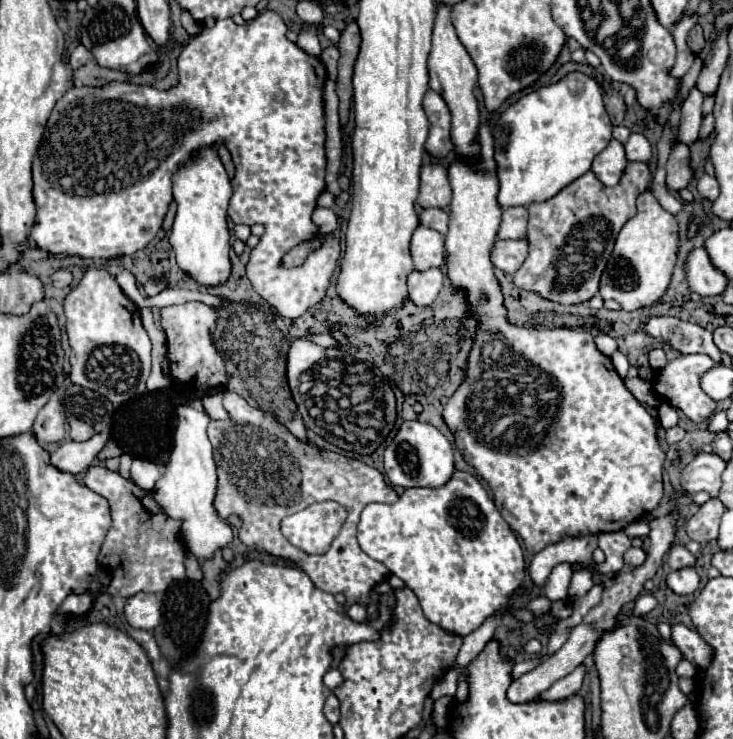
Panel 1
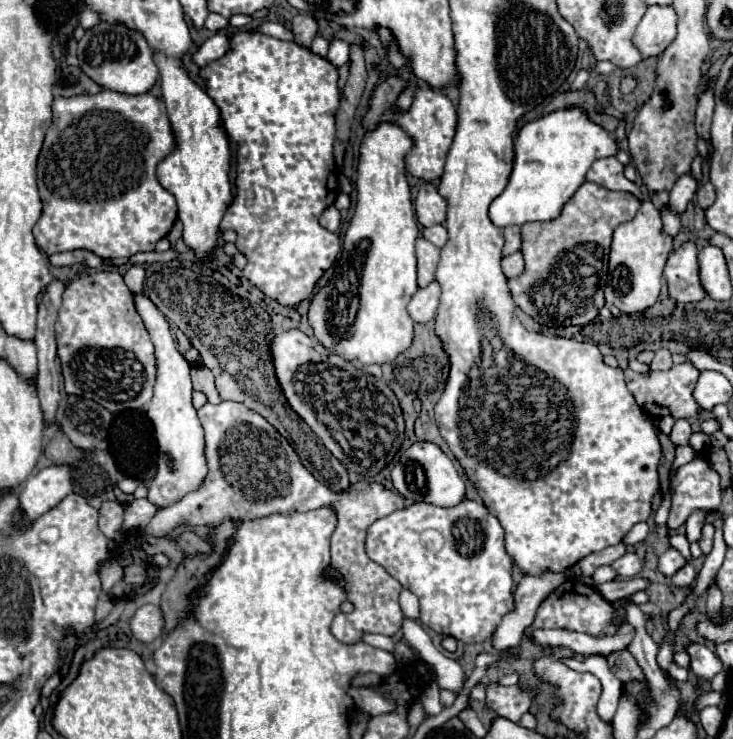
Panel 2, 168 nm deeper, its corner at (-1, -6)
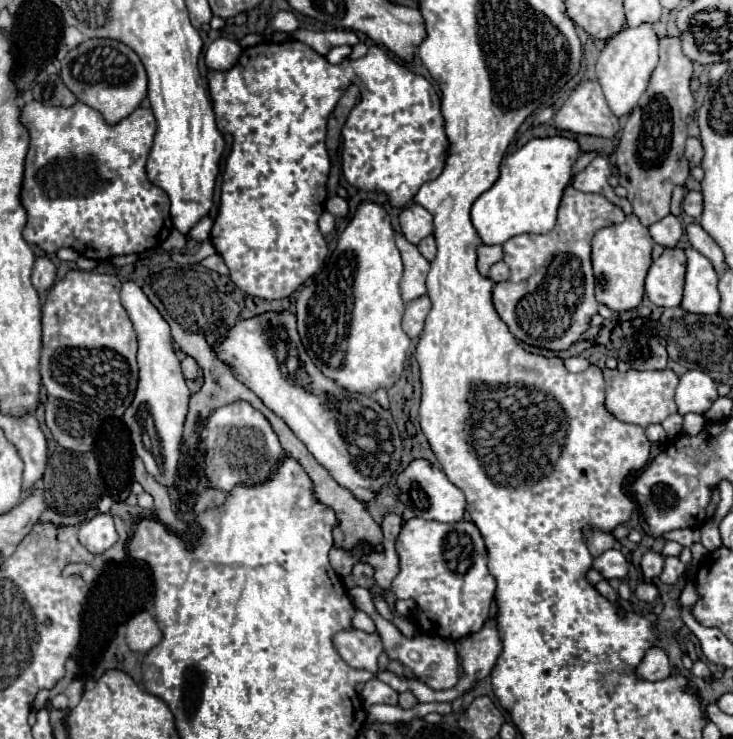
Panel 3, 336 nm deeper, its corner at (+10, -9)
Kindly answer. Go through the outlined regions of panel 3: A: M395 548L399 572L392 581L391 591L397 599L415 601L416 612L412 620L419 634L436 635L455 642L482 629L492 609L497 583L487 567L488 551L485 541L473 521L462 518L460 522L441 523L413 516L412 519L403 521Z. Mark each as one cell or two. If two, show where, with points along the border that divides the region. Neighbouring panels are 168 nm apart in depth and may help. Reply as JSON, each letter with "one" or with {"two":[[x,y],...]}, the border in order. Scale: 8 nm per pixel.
{"A":"one"}

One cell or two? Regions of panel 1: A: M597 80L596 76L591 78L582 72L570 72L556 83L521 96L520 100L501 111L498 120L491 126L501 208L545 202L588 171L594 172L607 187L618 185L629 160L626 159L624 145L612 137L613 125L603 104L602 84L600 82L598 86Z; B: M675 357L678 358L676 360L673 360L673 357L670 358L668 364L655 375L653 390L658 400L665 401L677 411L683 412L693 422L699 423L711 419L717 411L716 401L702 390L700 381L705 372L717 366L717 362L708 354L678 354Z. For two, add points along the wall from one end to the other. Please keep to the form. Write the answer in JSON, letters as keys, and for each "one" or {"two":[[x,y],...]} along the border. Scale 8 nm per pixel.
{"A":{"two":[[612,139],[593,158],[590,166],[591,170]]},"B":"one"}

